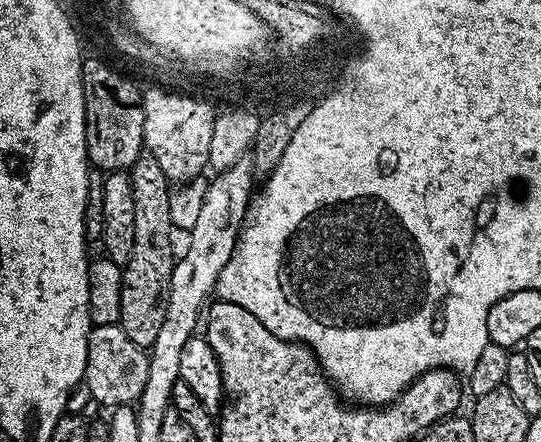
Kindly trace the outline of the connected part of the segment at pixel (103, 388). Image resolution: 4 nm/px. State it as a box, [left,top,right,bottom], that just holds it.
[82,324,148,409]

